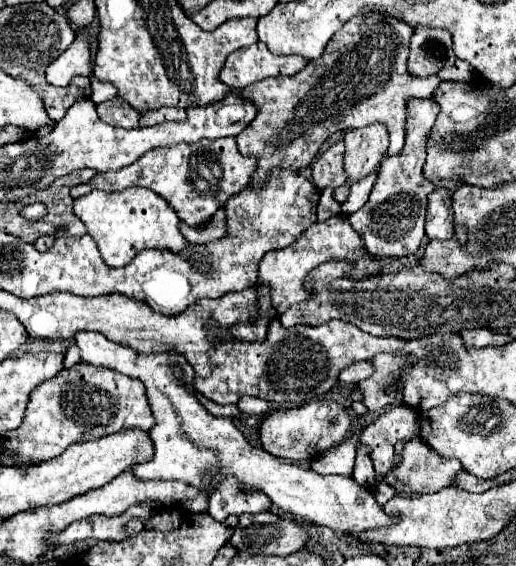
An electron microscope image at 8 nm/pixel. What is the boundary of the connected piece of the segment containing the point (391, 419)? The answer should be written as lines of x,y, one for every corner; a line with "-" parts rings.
397,405
387,413
379,415
371,425
365,427
361,443
371,447
371,459
375,463
377,483
393,469
393,449
399,440
410,440
419,435
419,413
407,405

